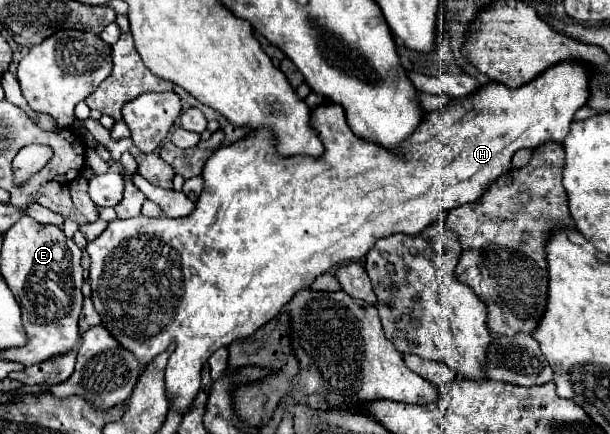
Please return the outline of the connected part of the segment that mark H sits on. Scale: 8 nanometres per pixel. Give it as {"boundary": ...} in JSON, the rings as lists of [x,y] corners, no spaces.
{"boundary":[[[562,63],[558,67],[550,67],[550,71],[544,71],[544,75],[540,75],[538,79],[534,79],[534,83],[526,83],[526,87],[518,87],[518,89],[510,89],[510,87],[502,87],[500,83],[488,83],[484,85],[480,91],[476,91],[474,95],[466,97],[466,99],[452,99],[452,103],[440,111],[428,111],[426,119],[422,119],[422,127],[418,127],[418,131],[414,131],[414,135],[410,137],[410,159],[398,159],[398,155],[390,155],[390,151],[386,151],[384,147],[378,147],[376,143],[366,143],[362,139],[358,139],[344,117],[342,107],[338,105],[320,105],[312,111],[312,127],[316,129],[318,137],[322,139],[326,151],[322,155],[322,159],[310,159],[310,157],[278,157],[274,153],[274,145],[272,139],[268,135],[266,129],[262,131],[254,131],[254,135],[248,135],[228,147],[220,147],[204,165],[202,177],[204,177],[204,189],[198,197],[196,209],[194,213],[190,213],[188,217],[180,217],[180,219],[168,219],[168,217],[158,217],[158,219],[150,219],[150,217],[134,217],[134,219],[116,219],[108,225],[108,229],[94,241],[88,243],[86,251],[90,255],[90,285],[92,285],[92,303],[96,307],[96,311],[102,317],[102,325],[110,331],[110,335],[124,347],[128,349],[140,363],[140,367],[144,369],[156,355],[164,353],[172,343],[176,343],[176,349],[172,351],[172,355],[168,357],[168,367],[166,367],[166,397],[170,401],[170,409],[174,413],[186,415],[192,401],[196,399],[198,391],[200,391],[200,371],[202,365],[208,361],[208,357],[220,349],[230,345],[236,339],[244,339],[248,335],[252,335],[258,327],[262,327],[264,323],[268,323],[270,319],[278,317],[284,309],[284,305],[302,289],[308,289],[312,285],[312,281],[326,273],[330,267],[342,263],[342,261],[360,261],[370,247],[376,243],[376,239],[380,237],[390,237],[394,233],[404,233],[404,235],[418,235],[422,233],[428,225],[436,223],[440,219],[442,213],[448,213],[456,207],[468,205],[468,203],[478,203],[480,197],[486,193],[486,189],[494,183],[494,179],[498,179],[498,175],[504,175],[510,169],[510,159],[518,149],[534,149],[542,143],[548,141],[564,141],[564,137],[570,131],[570,123],[574,113],[586,105],[586,67],[582,67],[582,63]]]}

